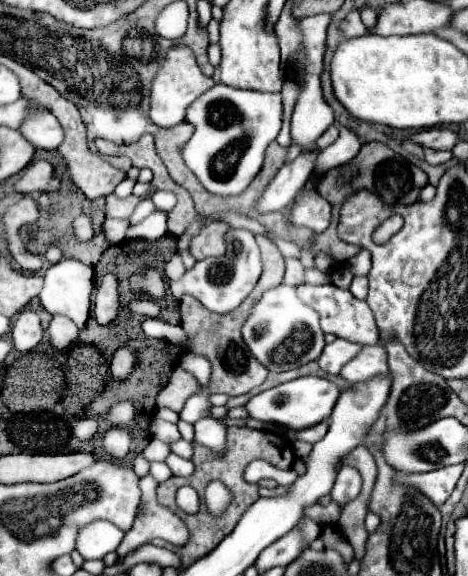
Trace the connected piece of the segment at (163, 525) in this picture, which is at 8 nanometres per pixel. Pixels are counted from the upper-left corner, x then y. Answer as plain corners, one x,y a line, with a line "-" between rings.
151,474
143,476
139,486
143,492
141,496
143,512
135,518
131,530
125,534
121,546
117,548
117,554
123,558
131,554
135,548
155,538
161,538
173,546
185,546
189,542
189,528
177,514
173,514
167,506
157,502
155,496
157,482
153,480
153,476

